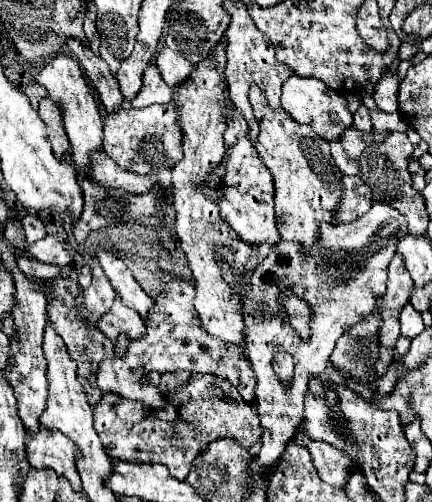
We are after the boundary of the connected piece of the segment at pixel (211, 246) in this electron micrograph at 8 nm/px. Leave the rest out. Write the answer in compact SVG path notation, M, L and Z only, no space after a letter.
M206 58L198 64L194 76L182 84L176 90L176 104L178 108L178 120L184 132L182 148L184 158L174 166L172 172L172 186L174 186L174 206L176 206L176 234L180 240L180 246L186 254L188 268L192 270L192 278L196 282L196 298L194 308L200 314L202 328L210 332L210 336L240 346L244 344L244 320L242 312L238 312L238 296L230 292L230 284L226 284L222 276L222 268L218 266L218 260L226 260L234 272L254 272L254 268L260 264L264 254L268 252L262 248L258 254L246 248L238 234L226 224L220 216L220 208L214 200L206 196L204 190L200 190L208 176L212 176L212 168L216 168L224 154L224 140L222 134L226 130L224 122L224 80L220 74L214 72L214 60Z

